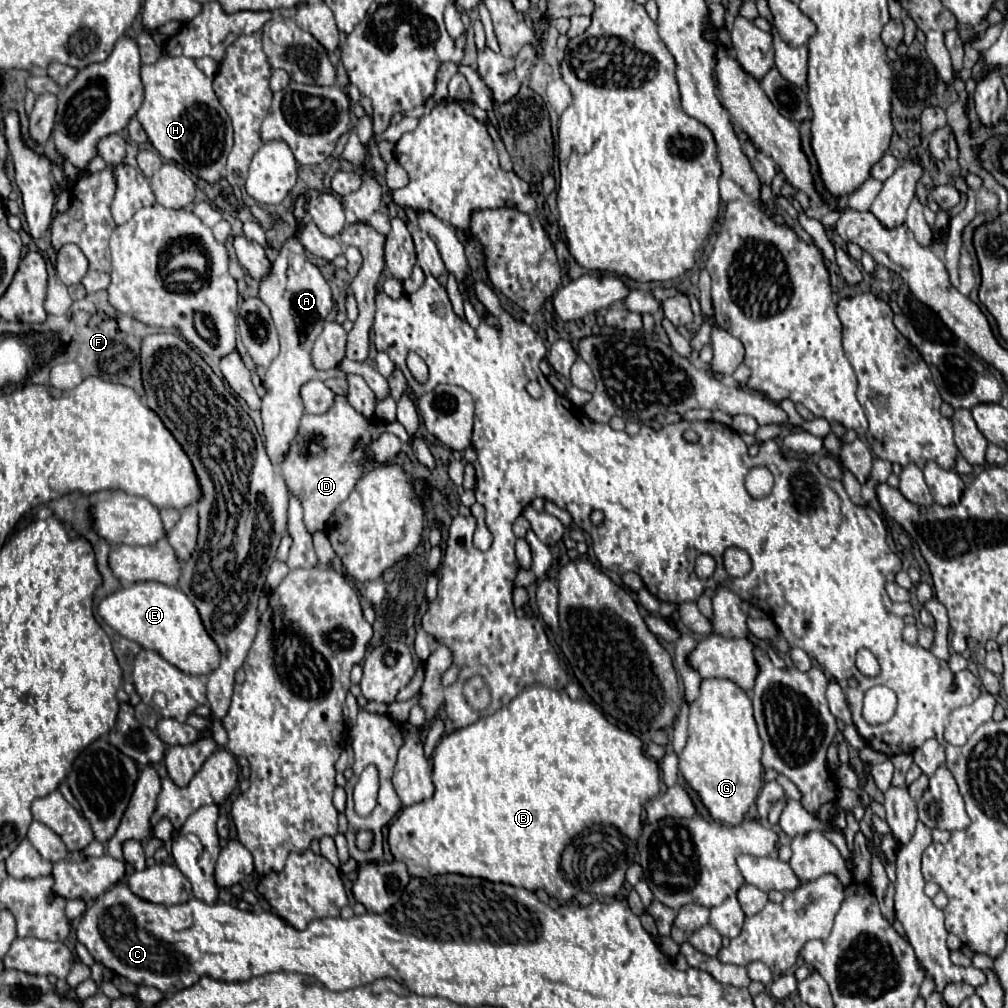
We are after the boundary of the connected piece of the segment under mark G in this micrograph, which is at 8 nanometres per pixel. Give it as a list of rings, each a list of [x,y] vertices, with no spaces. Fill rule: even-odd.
[[[709,678],[701,682],[701,694],[689,706],[689,738],[679,754],[679,772],[699,794],[715,822],[739,826],[761,790],[761,748],[751,700],[731,680]]]

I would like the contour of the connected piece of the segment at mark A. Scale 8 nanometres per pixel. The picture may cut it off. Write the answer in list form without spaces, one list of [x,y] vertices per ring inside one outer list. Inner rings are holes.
[[[291,236],[279,250],[279,256],[273,262],[273,272],[271,276],[267,276],[261,282],[259,288],[259,298],[269,306],[277,332],[279,332],[279,342],[281,342],[281,352],[279,356],[273,360],[273,364],[269,366],[269,370],[265,372],[263,378],[263,388],[265,388],[265,396],[263,396],[263,406],[261,406],[261,420],[263,420],[263,432],[265,432],[265,452],[269,456],[269,460],[277,466],[283,462],[283,456],[287,456],[287,448],[291,446],[291,440],[297,436],[299,430],[299,420],[303,416],[303,402],[299,396],[299,388],[309,382],[309,380],[327,380],[329,374],[327,372],[319,372],[313,362],[311,362],[311,348],[315,338],[319,336],[319,332],[323,330],[323,324],[333,308],[333,298],[331,298],[331,288],[325,282],[325,278],[321,276],[321,272],[307,260],[305,256],[305,248],[303,244]]]

